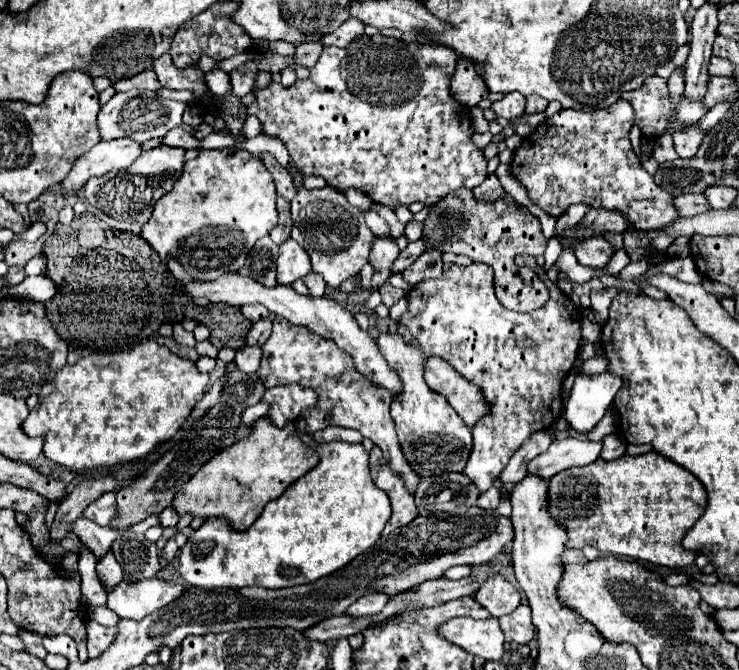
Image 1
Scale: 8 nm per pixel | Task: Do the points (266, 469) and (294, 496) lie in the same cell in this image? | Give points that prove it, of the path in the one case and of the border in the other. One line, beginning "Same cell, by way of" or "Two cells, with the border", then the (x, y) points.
Two cells, with the border (258, 516), (260, 516), (268, 502), (279, 498), (290, 484), (293, 484), (304, 474), (307, 474), (318, 464)

